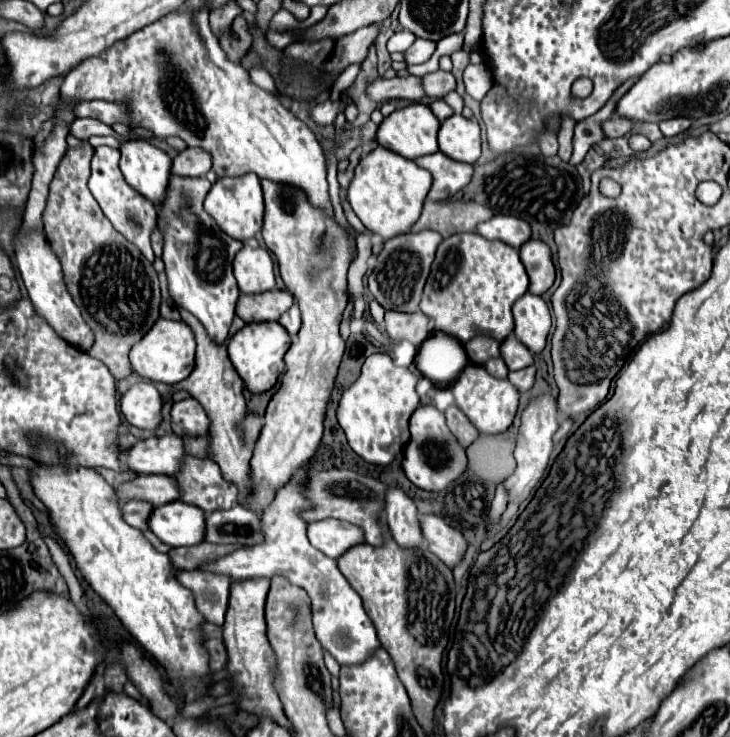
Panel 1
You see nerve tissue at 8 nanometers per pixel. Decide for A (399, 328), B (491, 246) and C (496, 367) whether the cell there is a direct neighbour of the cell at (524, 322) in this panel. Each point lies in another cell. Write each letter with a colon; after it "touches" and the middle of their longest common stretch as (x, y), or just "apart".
A: apart
B: touches (512, 313)
C: apart

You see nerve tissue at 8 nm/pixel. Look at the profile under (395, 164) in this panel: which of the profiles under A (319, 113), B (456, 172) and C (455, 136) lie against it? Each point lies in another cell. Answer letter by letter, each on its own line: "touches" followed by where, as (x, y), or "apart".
A: apart
B: touches (430, 176)
C: apart

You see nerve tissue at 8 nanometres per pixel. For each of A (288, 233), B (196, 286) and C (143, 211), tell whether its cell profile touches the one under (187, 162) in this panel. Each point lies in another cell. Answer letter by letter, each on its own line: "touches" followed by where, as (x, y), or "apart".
A: apart
B: touches (187, 176)
C: apart

